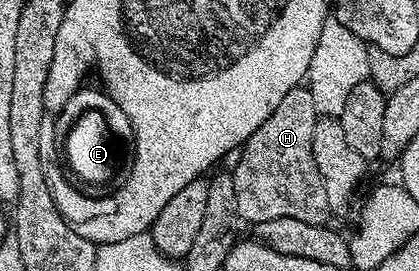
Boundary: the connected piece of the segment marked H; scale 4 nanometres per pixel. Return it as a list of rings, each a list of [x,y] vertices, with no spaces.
[[[301,84],[282,96],[282,104],[248,137],[240,150],[238,164],[231,171],[238,212],[245,223],[270,220],[306,220],[306,224],[325,225],[329,221],[328,197],[322,176],[314,164],[312,141],[317,112],[307,85]]]

